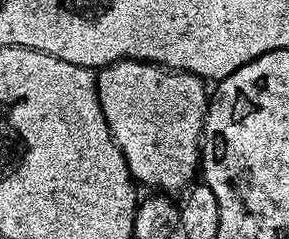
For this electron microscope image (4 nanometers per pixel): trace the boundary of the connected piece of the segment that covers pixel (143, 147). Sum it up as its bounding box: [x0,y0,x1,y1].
[96,60,208,196]

